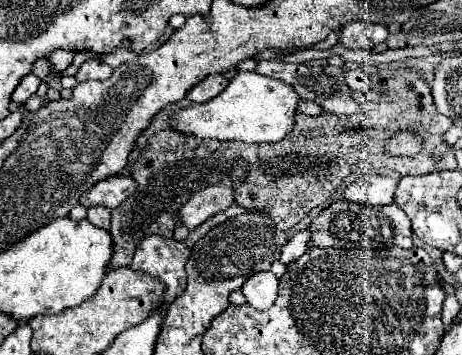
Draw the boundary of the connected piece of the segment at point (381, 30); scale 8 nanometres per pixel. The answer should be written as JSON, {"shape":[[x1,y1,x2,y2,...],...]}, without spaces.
{"shape":[[354,21,342,27,340,45,348,49,364,49,372,51,378,43,388,39,388,29,384,25,368,23,368,21]]}

